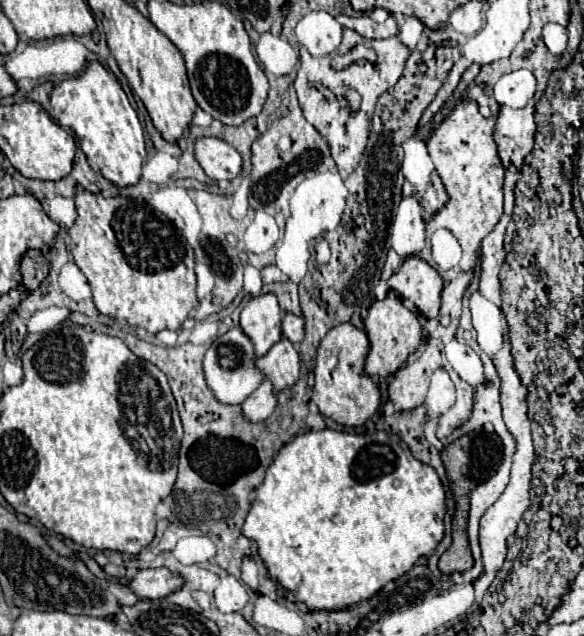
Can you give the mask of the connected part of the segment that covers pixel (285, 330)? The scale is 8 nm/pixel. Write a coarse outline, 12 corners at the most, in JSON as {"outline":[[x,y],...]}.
{"outline":[[284,314],[282,336],[292,344],[304,338],[304,318]]}

